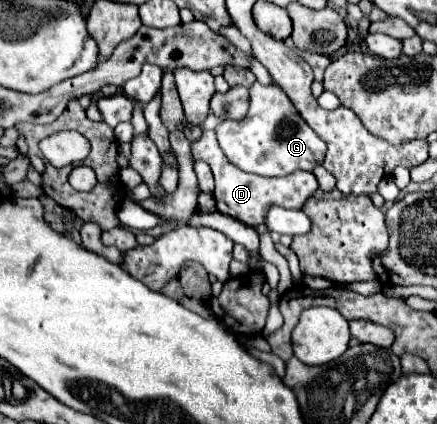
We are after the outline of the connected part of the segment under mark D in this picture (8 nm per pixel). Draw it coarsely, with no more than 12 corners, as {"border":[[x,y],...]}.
{"border":[[215,130],[191,144],[211,166],[215,202],[247,226],[269,204],[303,208],[319,188],[311,172],[263,178],[235,168]]}

